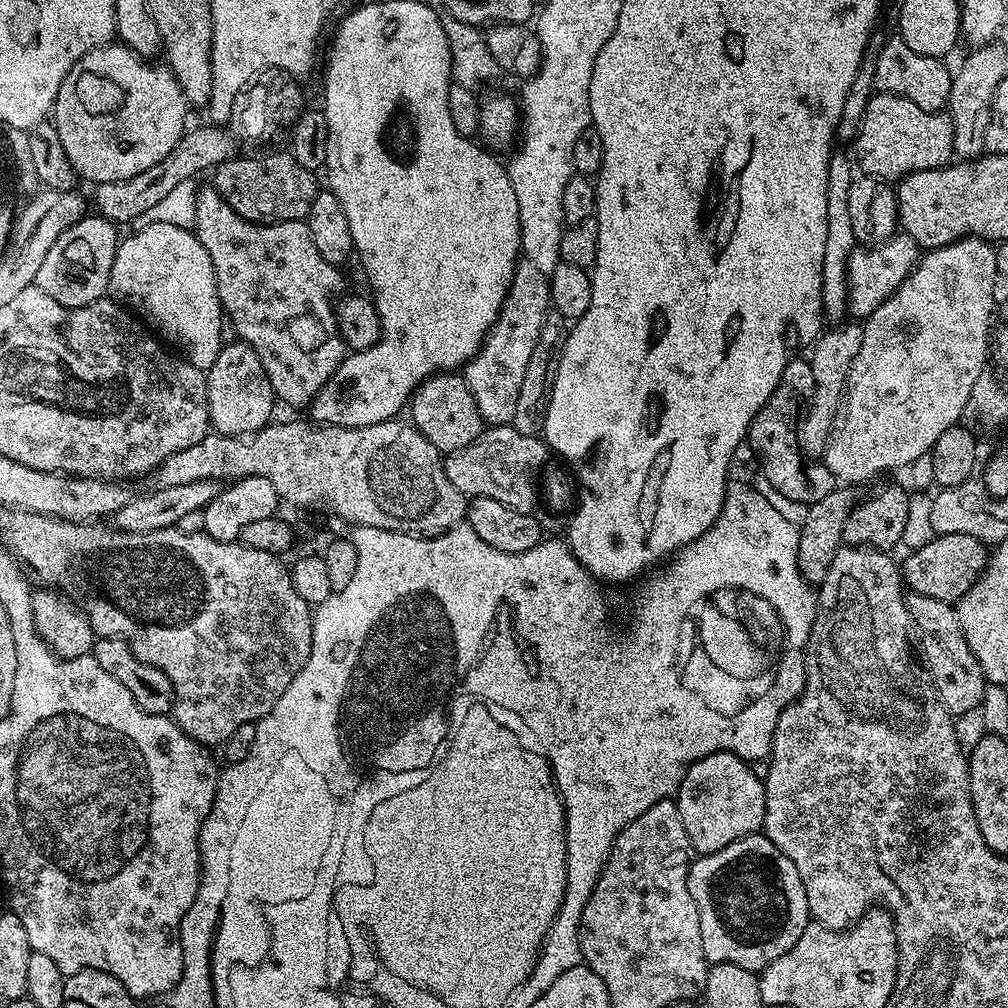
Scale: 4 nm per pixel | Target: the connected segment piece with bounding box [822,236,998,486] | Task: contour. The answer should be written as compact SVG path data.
M966 236L963 240L955 240L952 244L947 244L941 248L934 248L925 251L917 260L915 268L912 269L912 273L909 274L907 280L898 286L898 290L890 298L886 298L886 302L882 302L882 306L878 306L878 310L874 310L863 321L862 327L864 333L862 334L862 342L858 346L858 355L855 356L854 362L850 366L850 374L848 375L848 386L844 390L844 399L840 402L840 411L836 414L836 421L832 423L832 433L828 436L828 444L824 447L824 455L822 457L822 463L828 467L828 472L832 476L837 476L839 483L844 486L857 486L863 480L872 480L875 476L880 476L883 472L888 472L891 468L904 468L907 464L912 464L915 460L920 460L931 453L934 442L938 442L938 438L942 438L942 434L946 430L957 427L961 423L960 415L964 416L968 407L968 399L971 396L971 390L974 389L974 384L978 381L980 375L986 372L986 366L984 363L990 360L990 337L993 335L994 327L992 328L992 316L994 320L994 313L998 308L998 297L996 298L996 280L998 281L998 273L996 271L996 248L987 240L981 240L979 236Z

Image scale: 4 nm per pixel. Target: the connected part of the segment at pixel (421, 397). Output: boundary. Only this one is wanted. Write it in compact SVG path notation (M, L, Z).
M455 371L441 372L423 380L412 394L411 412L411 424L442 454L470 446L486 430L478 402L474 402L474 394L470 394L470 386L466 386L463 375Z

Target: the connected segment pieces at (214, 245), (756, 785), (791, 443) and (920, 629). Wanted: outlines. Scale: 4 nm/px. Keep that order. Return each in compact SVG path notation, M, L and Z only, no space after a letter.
M201 187L196 194L198 202L198 214L196 215L195 234L202 242L202 246L206 246L206 250L210 254L210 262L214 266L214 274L216 275L216 285L218 286L218 298L220 306L224 309L224 315L227 323L236 331L235 335L248 344L256 353L258 358L262 358L262 370L266 370L266 378L270 378L270 386L274 390L277 401L281 405L284 404L304 404L311 405L312 400L318 394L318 390L322 390L322 386L326 386L326 382L336 373L338 366L344 361L346 355L346 345L344 337L340 335L340 326L336 319L336 310L334 307L334 299L332 300L332 292L336 292L344 284L344 276L337 265L326 262L326 258L322 258L322 254L318 254L318 249L314 246L314 238L310 238L310 230L307 223L303 220L278 220L275 222L257 222L255 220L247 220L242 218L242 214L238 214L225 200L216 193L215 187Z
M715 752L688 767L674 799L682 814L682 826L686 826L693 853L709 856L730 846L730 842L757 835L763 829L766 814L764 781L759 775L756 777L756 772L752 768L755 767L749 761L738 758L732 752Z
M789 359L788 364L782 370L782 378L778 378L778 386L774 386L774 394L758 410L758 414L748 427L747 443L752 443L752 452L760 463L759 471L770 480L776 490L780 490L786 497L802 502L806 505L818 502L818 498L826 498L830 494L833 485L808 484L808 472L804 469L806 457L800 451L800 443L796 437L796 429L800 426L802 413L812 401L812 395L816 389L814 382L814 370L807 359Z
M915 594L909 595L907 601L908 613L912 615L919 647L920 644L924 647L923 659L926 661L926 671L937 696L948 707L953 717L960 718L963 712L975 713L984 697L986 679L978 658L967 645L967 638L958 622L955 607L947 600Z

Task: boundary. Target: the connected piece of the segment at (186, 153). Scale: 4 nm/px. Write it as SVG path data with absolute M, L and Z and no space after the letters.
M220 126L207 127L196 128L193 132L192 129L185 131L178 146L174 146L174 150L170 150L170 154L162 158L162 162L154 162L150 170L142 170L142 174L134 174L134 178L95 185L95 211L117 226L128 224L131 220L139 221L140 216L146 214L146 210L150 210L150 206L156 205L160 199L166 198L166 194L170 194L174 186L199 177L199 172L204 172L207 168L208 171L215 169L217 164L229 159L233 155L232 144L224 133L225 129Z

